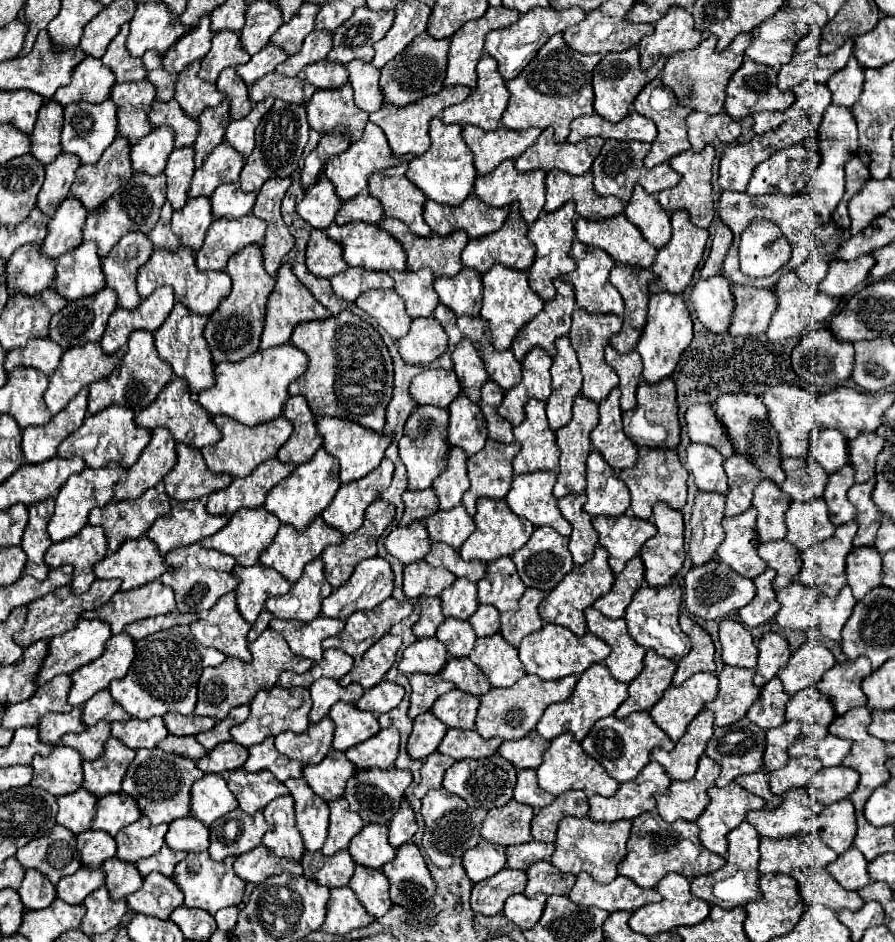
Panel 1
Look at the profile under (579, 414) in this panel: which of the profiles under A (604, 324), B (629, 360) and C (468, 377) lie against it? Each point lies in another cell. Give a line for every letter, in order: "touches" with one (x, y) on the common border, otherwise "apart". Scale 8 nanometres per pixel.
A: touches (589, 398)
B: apart
C: apart

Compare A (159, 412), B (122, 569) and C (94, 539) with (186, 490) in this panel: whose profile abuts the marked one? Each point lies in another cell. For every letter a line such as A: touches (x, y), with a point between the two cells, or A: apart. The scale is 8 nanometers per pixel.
A: touches (189, 445)
B: apart
C: apart

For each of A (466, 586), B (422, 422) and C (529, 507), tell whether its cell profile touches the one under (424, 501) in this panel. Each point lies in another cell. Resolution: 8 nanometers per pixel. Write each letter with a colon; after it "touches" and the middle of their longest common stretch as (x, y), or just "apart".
A: apart
B: touches (419, 489)
C: apart

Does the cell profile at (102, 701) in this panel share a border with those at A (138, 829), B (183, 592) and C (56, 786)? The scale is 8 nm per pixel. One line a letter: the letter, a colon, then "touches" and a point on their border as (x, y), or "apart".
A: apart
B: apart
C: apart

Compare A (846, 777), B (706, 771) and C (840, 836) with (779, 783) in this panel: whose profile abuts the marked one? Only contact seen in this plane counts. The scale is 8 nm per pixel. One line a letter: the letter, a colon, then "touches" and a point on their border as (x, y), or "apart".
A: touches (812, 776)
B: apart
C: apart

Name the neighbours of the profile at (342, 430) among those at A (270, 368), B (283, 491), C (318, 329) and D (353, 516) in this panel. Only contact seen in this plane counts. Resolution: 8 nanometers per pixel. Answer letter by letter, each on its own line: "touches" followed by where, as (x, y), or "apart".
A: apart
B: touches (337, 463)
C: touches (352, 422)
D: touches (364, 475)

